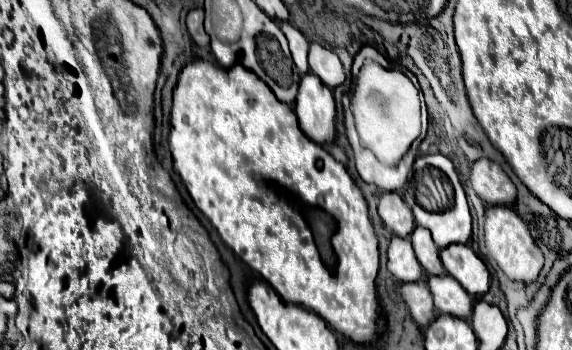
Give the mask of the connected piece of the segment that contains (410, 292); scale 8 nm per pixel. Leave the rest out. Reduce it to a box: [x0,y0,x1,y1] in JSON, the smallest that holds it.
[398,280,436,328]

